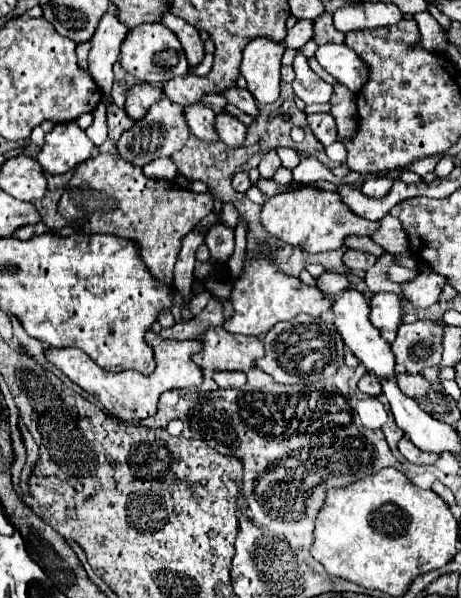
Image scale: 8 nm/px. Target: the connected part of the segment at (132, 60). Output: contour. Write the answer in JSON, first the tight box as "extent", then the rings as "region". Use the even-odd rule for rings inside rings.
{"extent":[121,23,189,83],"region":[[[149,23],[131,29],[125,45],[121,47],[121,65],[127,73],[145,83],[165,83],[189,71],[189,63],[177,35],[163,23]]]}

